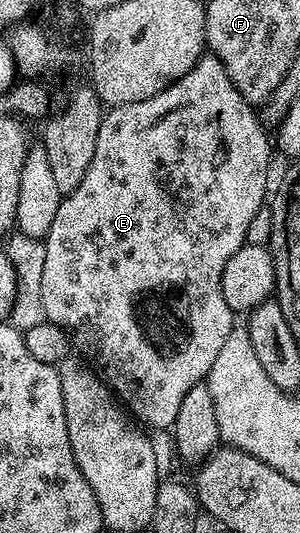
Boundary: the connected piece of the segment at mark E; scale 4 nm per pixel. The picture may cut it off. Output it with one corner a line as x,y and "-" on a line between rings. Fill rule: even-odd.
204,53
197,65
185,73
185,77
169,85
169,89
157,93
157,97
149,97
149,101
133,101
133,105
113,107
104,114
101,129
97,133
97,149
93,153
93,161
89,161
89,170
85,172
81,185
73,189
73,193
62,196
53,223
49,226
46,238
42,240
45,265
41,276
41,302
46,322
57,325
70,335
72,348
76,352
80,351
78,354
90,364
95,374
117,396
118,402
140,424
174,428
185,393
189,393
193,385
206,380
207,374
213,369
213,361
217,361
217,353
221,353
226,343
232,342
237,315
229,309
229,305
225,305
221,277
229,257
233,257
233,253
237,253
237,249
247,243
249,221
253,221
257,209
264,207
269,195
267,170
271,167
273,143
267,140
266,129
253,104
245,101
245,97
237,93
233,81
229,81
229,73
225,73
221,61
217,61
213,54

